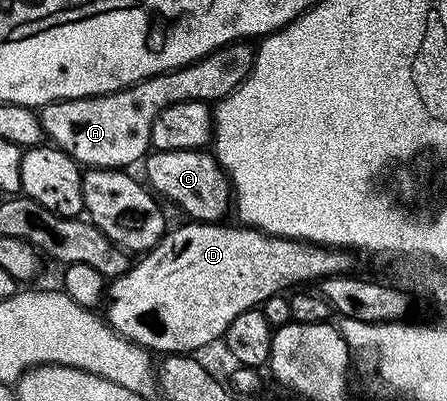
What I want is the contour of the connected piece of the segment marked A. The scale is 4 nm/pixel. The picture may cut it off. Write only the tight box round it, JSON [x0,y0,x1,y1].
[38,44,254,170]

